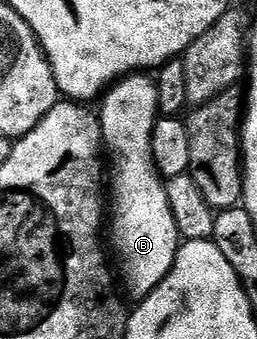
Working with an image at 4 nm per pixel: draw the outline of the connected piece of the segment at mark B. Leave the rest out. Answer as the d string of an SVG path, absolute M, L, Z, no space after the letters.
M129 75L115 82L103 94L99 105L100 136L107 160L110 162L110 225L112 221L112 249L120 260L118 281L122 289L124 284L123 292L128 292L133 297L133 302L139 303L164 282L182 244L180 228L170 207L166 181L157 171L152 154L152 136L160 117L156 82L148 75Z

